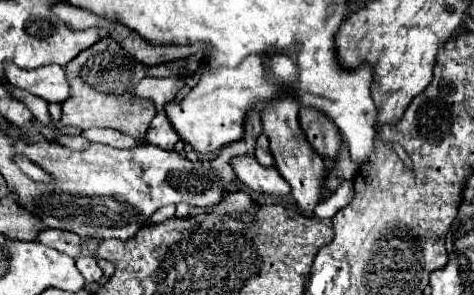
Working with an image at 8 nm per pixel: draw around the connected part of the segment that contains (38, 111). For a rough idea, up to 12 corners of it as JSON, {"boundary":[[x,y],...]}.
{"boundary":[[18,89],[36,121],[54,128],[46,99]]}

